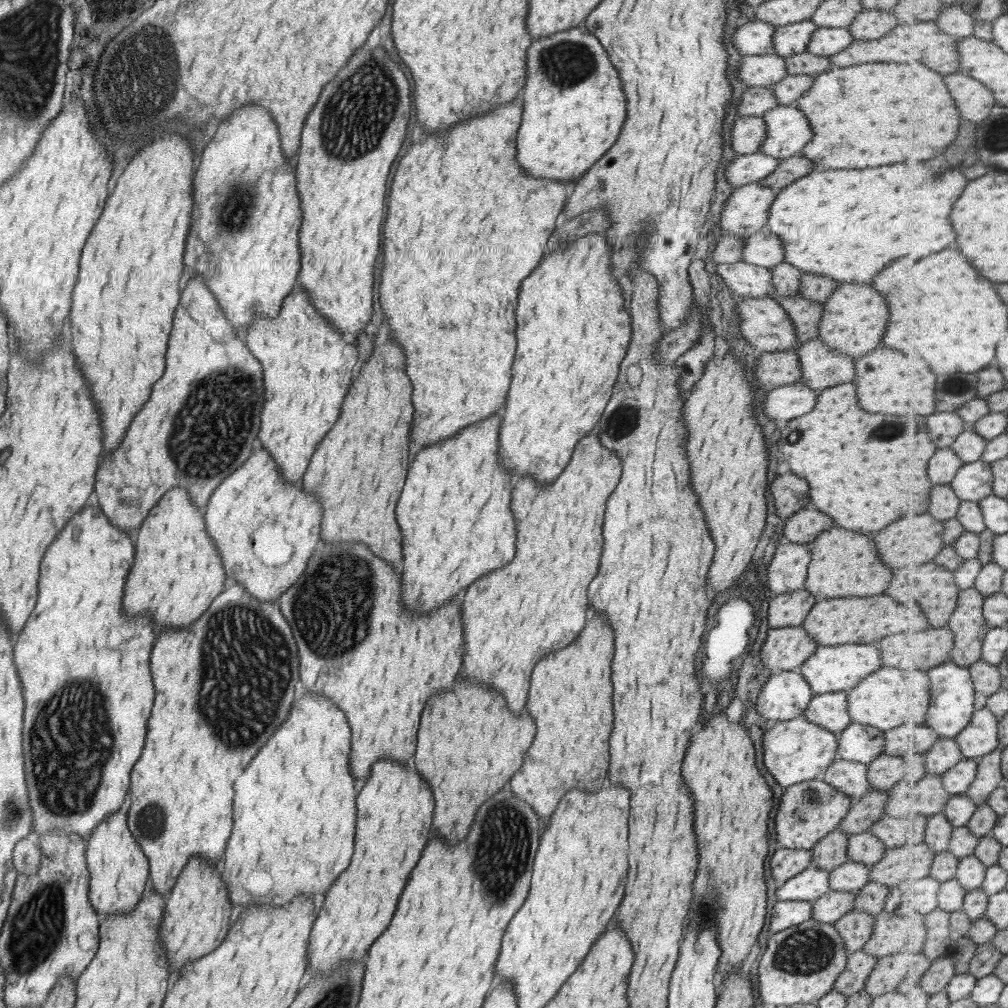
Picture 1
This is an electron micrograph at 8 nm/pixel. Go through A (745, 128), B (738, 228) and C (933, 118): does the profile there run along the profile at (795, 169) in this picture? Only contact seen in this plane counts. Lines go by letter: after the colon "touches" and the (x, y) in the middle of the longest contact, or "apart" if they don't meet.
A: apart
B: touches (768, 186)
C: touches (807, 160)

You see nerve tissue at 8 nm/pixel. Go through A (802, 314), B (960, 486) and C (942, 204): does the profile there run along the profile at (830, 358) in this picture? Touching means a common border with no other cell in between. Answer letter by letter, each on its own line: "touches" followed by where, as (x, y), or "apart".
A: touches (805, 341)
B: apart
C: apart

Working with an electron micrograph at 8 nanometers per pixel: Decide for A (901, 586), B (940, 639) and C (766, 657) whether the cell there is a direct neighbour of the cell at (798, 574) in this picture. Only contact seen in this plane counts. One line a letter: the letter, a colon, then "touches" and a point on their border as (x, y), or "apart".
A: apart
B: apart
C: apart

